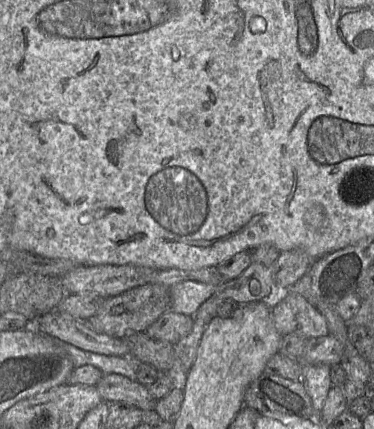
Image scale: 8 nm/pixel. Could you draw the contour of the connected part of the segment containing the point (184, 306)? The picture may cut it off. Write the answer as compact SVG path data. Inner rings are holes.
M194 280L176 283L170 287L170 309L176 313L193 316L216 289L214 285Z

